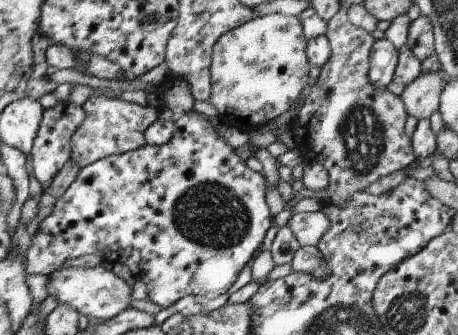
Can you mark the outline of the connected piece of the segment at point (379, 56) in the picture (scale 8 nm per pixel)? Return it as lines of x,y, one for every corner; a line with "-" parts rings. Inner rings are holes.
385,37
375,42
369,78
376,87
386,89
393,82
398,60
399,51

